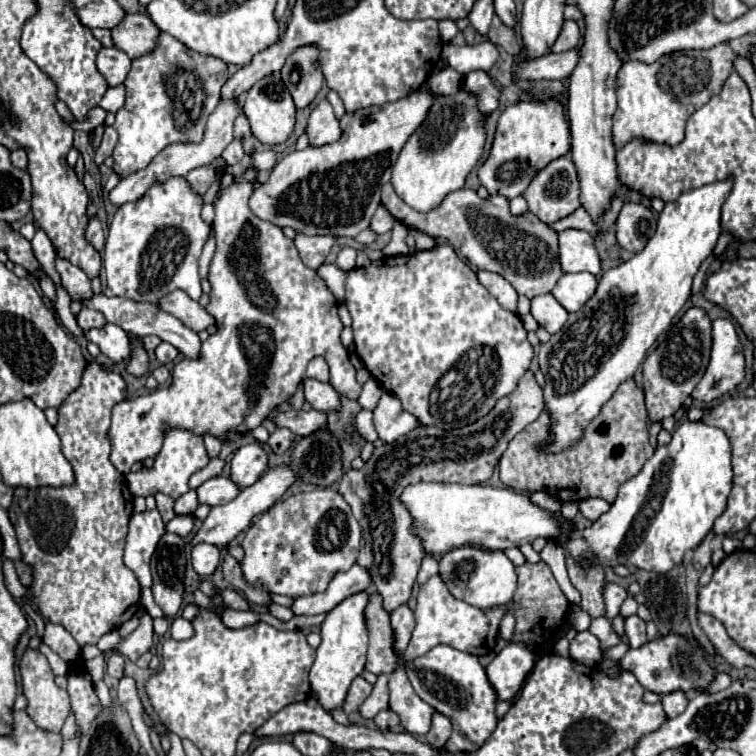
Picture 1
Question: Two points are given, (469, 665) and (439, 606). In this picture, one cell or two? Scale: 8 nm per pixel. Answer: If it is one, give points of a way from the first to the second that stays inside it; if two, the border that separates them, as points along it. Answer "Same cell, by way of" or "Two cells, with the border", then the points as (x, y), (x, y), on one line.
Two cells, with the border (407, 665), (413, 659), (426, 655), (433, 647), (442, 644), (450, 645), (453, 649), (471, 653), (471, 655), (477, 655), (480, 658)

